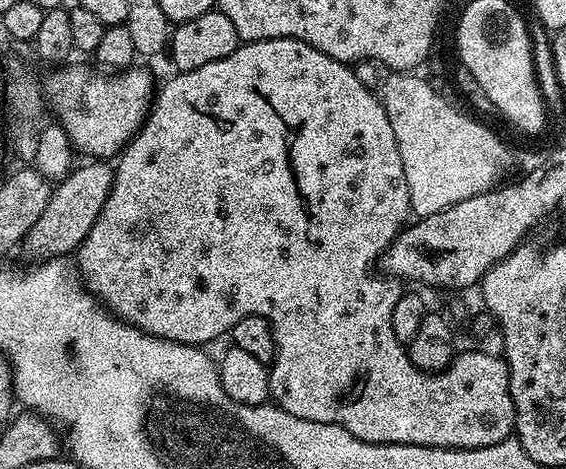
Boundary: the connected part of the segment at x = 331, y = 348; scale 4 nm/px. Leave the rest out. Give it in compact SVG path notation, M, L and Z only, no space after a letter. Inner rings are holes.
M296 38L245 42L230 52L230 56L214 60L214 64L202 64L202 68L173 75L161 90L159 87L140 131L115 159L110 196L102 212L98 212L98 220L94 220L90 236L86 236L80 249L75 251L75 265L89 291L124 322L130 322L156 338L185 342L187 346L203 347L208 344L204 342L214 341L220 330L231 331L232 326L248 314L262 316L272 326L276 341L276 358L268 371L271 401L290 412L290 416L314 420L318 424L344 426L346 432L358 436L358 440L363 442L379 446L410 444L473 450L513 437L516 409L510 396L508 364L499 353L483 354L480 350L468 350L465 354L457 353L448 369L429 372L413 366L407 349L398 336L394 336L392 308L400 298L402 286L397 279L376 269L380 255L409 221L412 197L402 168L402 156L398 152L398 140L394 140L394 128L390 128L390 116L386 116L384 103L374 93L373 87L358 80L349 63L334 60Z

